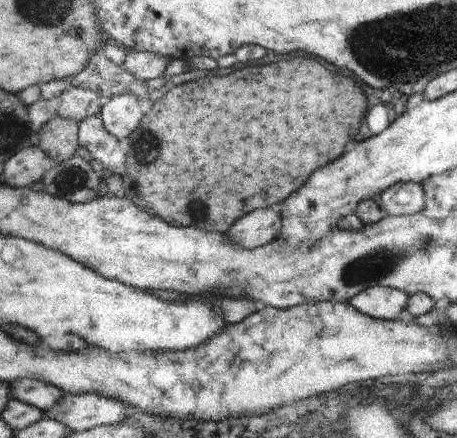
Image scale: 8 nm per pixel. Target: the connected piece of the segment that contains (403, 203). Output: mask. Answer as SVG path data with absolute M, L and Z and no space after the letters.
M412 181L396 183L378 194L376 200L388 215L410 216L425 208L425 189Z

